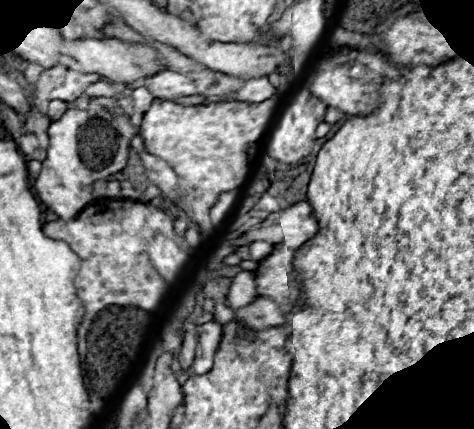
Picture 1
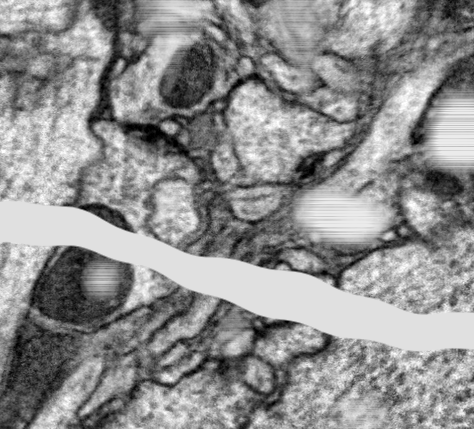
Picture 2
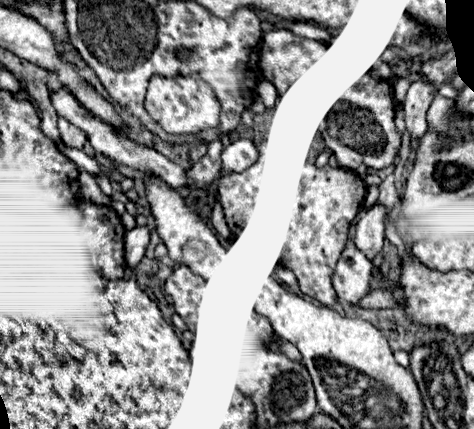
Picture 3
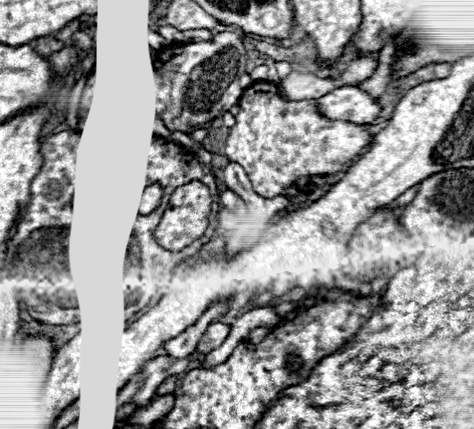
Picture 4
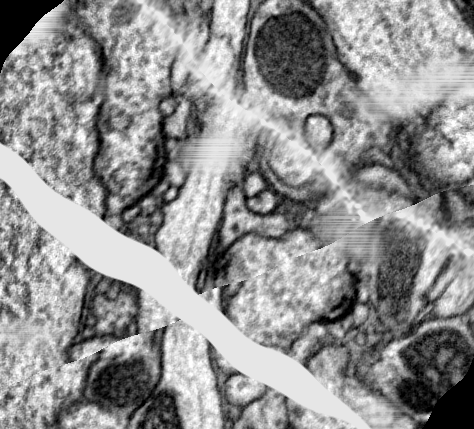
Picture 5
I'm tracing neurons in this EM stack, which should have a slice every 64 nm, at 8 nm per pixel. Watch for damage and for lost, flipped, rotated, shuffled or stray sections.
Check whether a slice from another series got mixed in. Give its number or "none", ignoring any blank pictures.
none

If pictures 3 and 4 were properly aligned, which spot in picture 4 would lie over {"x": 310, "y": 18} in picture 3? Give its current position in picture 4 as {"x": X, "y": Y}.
{"x": 66, "y": 84}

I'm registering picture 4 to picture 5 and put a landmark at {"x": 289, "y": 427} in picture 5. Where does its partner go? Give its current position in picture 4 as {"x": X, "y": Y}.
{"x": 358, "y": 47}

